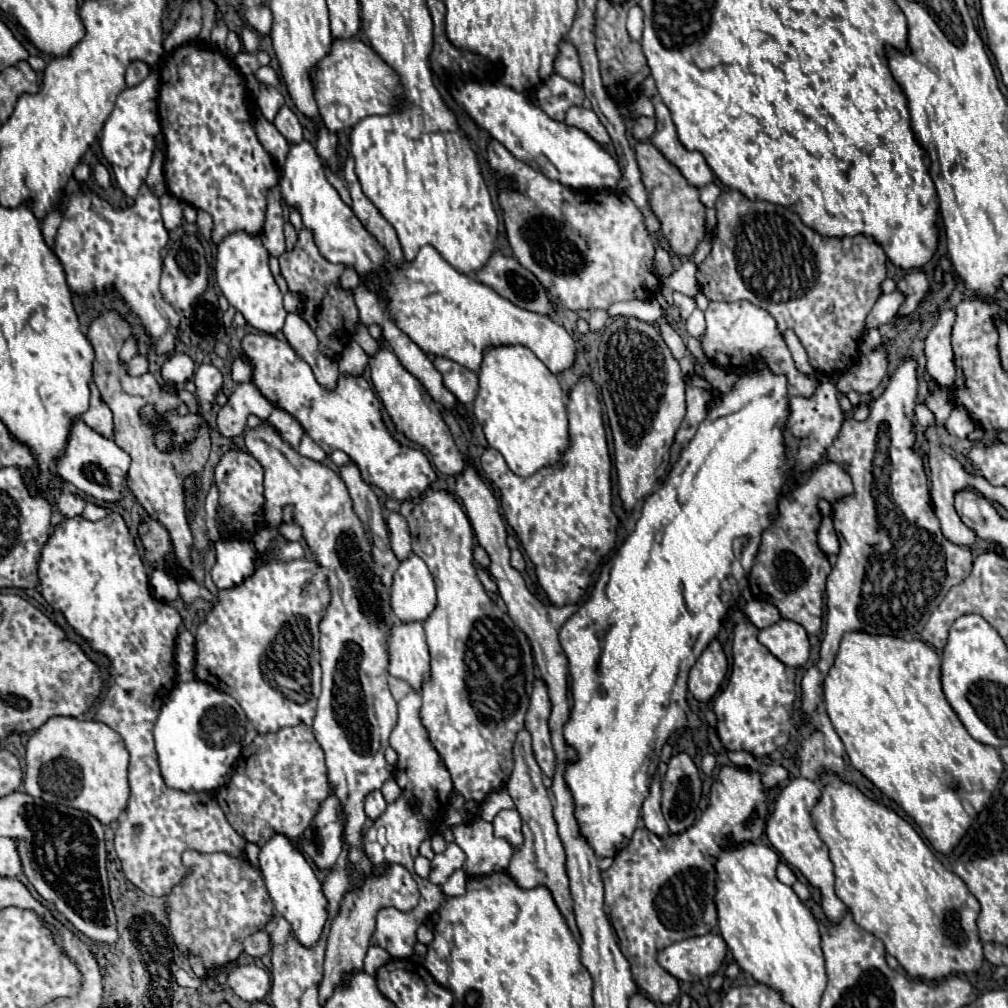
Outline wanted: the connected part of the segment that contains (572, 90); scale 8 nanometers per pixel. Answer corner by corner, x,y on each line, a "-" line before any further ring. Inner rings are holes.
552,75
538,91
536,99
550,99
550,115
558,115
558,121
564,121
566,111
572,105
582,105
584,91
582,87
566,81
560,75

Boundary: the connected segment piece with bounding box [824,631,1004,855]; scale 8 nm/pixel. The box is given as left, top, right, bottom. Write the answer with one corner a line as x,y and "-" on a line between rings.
860,631
846,633
834,665
824,679
824,703
850,763
918,823
938,853
950,855
992,799
1002,779
1004,763
996,749
978,743
964,729
944,697
940,673
940,657
924,641
904,641

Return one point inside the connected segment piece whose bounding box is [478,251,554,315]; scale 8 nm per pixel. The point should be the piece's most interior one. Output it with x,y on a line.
505,275

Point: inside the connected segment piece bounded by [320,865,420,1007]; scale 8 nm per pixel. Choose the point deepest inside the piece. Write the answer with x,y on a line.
348,941

